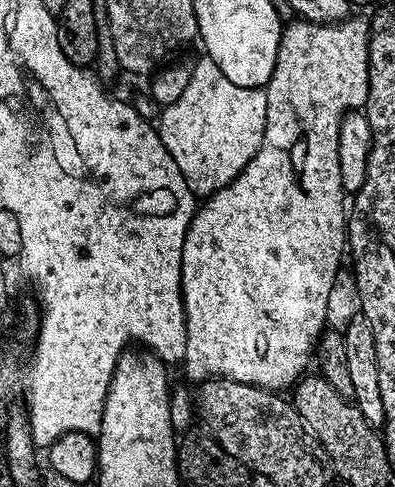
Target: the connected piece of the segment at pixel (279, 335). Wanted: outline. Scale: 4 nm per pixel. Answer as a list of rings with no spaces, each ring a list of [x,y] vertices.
[[[301,18],[295,19],[295,24],[287,23],[282,30],[280,38],[280,46],[276,54],[276,66],[272,70],[272,80],[269,80],[265,86],[266,101],[268,102],[268,118],[264,126],[264,142],[260,142],[260,150],[256,150],[256,154],[252,158],[252,162],[248,162],[248,166],[244,166],[244,170],[232,181],[228,186],[224,186],[219,192],[214,192],[211,196],[205,197],[197,205],[192,222],[188,226],[188,234],[184,238],[184,250],[182,251],[182,305],[184,306],[184,314],[186,315],[186,359],[184,367],[186,367],[186,376],[190,380],[198,380],[197,382],[205,382],[211,377],[222,377],[227,380],[235,380],[238,384],[254,384],[257,388],[266,388],[270,392],[281,393],[283,390],[293,389],[294,385],[307,375],[308,366],[311,367],[312,357],[315,355],[315,348],[318,345],[318,338],[327,327],[326,315],[330,312],[330,295],[334,292],[334,279],[338,276],[338,267],[342,264],[342,251],[345,253],[348,248],[346,239],[346,226],[348,223],[348,204],[344,199],[344,193],[340,182],[340,155],[337,149],[338,135],[340,134],[342,120],[345,119],[347,112],[365,109],[366,99],[368,98],[368,90],[370,89],[370,26],[365,19],[354,20],[348,18],[344,21],[332,24],[316,24],[309,20]]]

